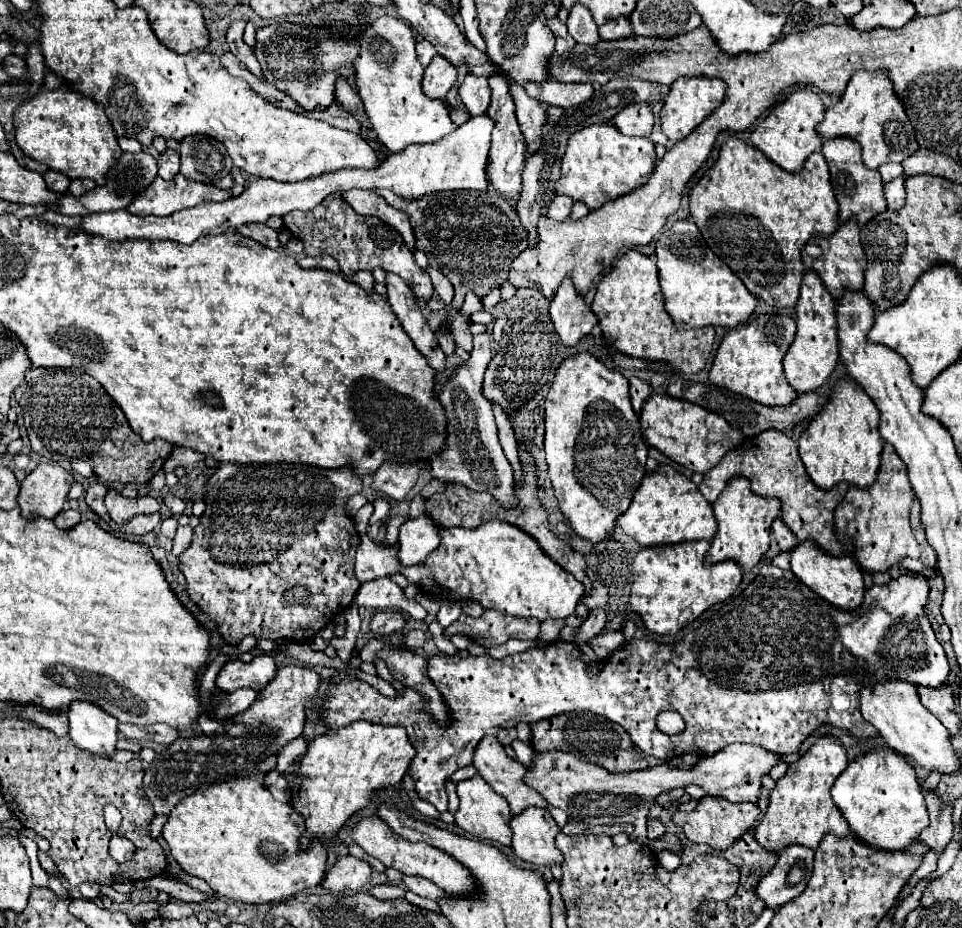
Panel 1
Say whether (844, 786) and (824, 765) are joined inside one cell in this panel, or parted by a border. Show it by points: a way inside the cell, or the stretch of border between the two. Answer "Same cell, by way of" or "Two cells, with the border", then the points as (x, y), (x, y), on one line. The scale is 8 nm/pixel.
Two cells, with the border (849, 763), (846, 771), (842, 772), (836, 782), (834, 782), (830, 792), (832, 802), (842, 813), (844, 820), (848, 822), (850, 833)

